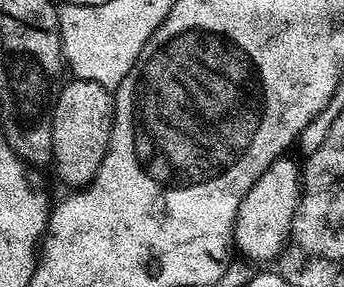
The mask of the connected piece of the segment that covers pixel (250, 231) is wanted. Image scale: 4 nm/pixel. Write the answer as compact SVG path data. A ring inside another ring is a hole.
M280 158L274 160L253 182L249 194L241 202L235 219L235 234L233 237L233 248L247 260L263 266L266 260L278 261L282 251L287 246L287 237L291 235L291 219L299 209L299 197L301 195L301 168L297 163Z

